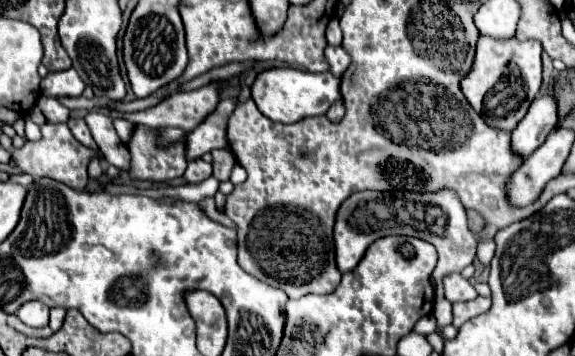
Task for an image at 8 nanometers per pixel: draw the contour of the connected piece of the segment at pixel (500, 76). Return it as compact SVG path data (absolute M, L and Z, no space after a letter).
M480 35L474 69L462 79L462 93L488 125L512 131L526 115L542 85L542 45L536 39L494 39Z

